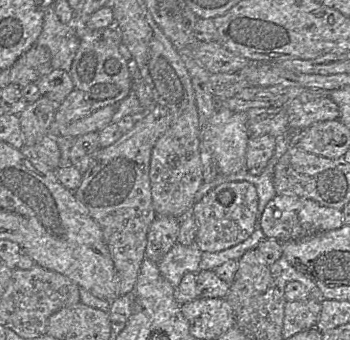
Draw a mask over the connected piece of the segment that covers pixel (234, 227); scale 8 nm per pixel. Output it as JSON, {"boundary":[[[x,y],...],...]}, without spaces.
{"boundary":[[[228,181],[219,184],[192,207],[198,226],[195,243],[202,252],[220,252],[245,241],[255,230],[257,210],[258,195],[252,183]]]}

